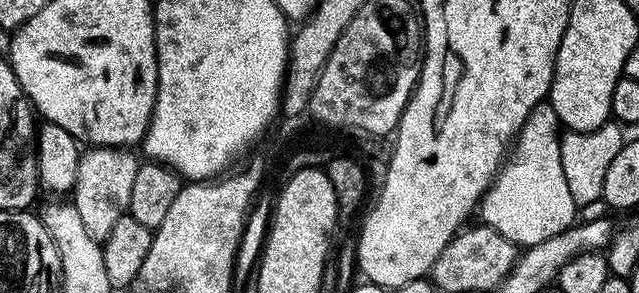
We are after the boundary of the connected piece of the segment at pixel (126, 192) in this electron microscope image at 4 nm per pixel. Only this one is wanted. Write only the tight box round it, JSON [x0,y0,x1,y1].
[71,146,139,242]

